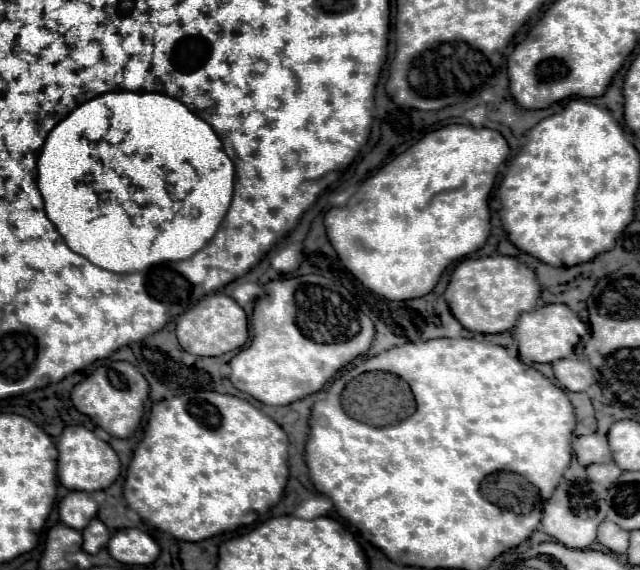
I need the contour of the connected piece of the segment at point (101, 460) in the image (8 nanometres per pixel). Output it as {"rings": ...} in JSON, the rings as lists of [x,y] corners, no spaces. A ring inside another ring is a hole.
{"rings":[[[73,425],[65,427],[61,439],[57,441],[59,465],[57,465],[57,480],[68,490],[91,493],[99,489],[107,489],[121,473],[121,461],[109,443],[101,441],[93,431]]]}

